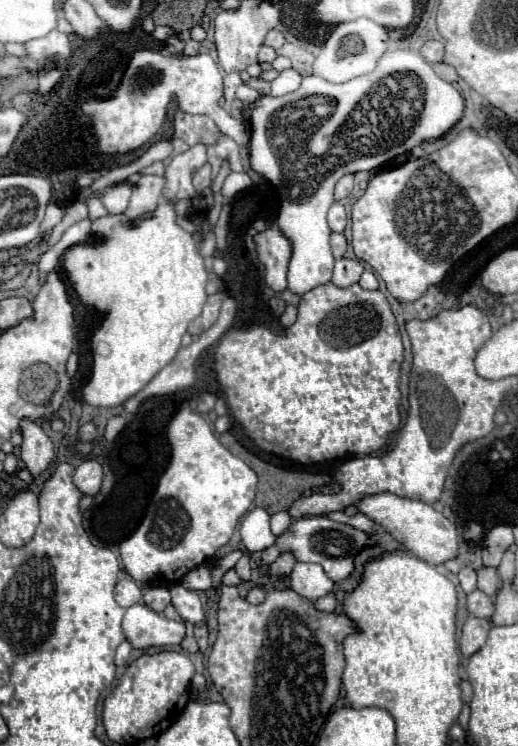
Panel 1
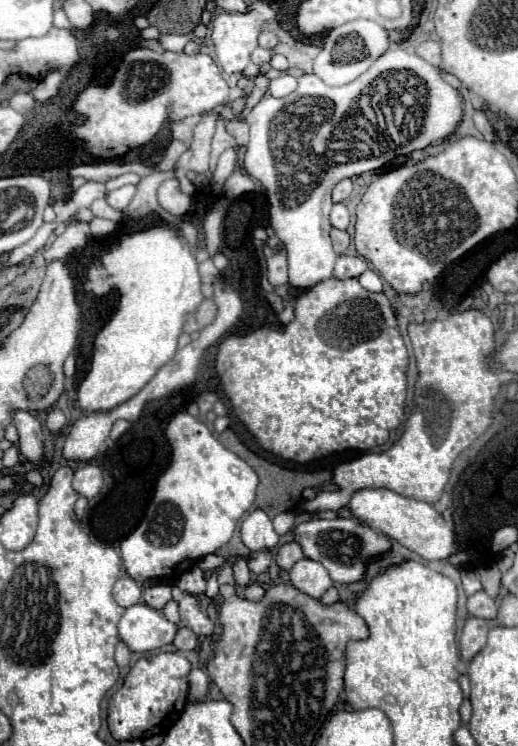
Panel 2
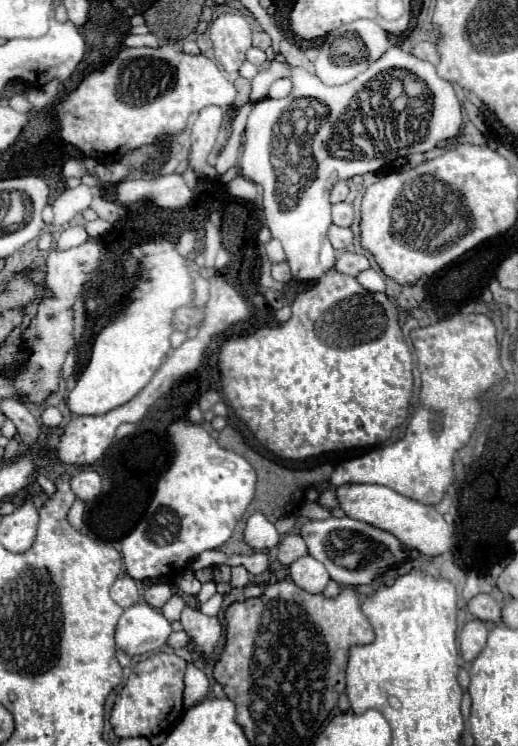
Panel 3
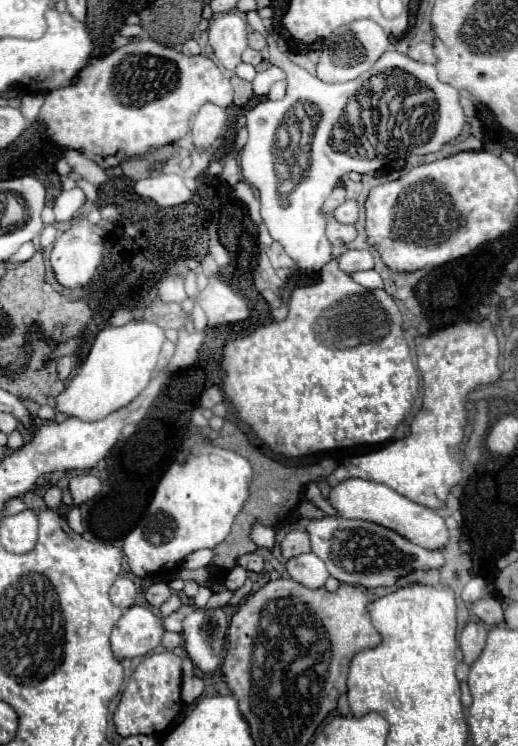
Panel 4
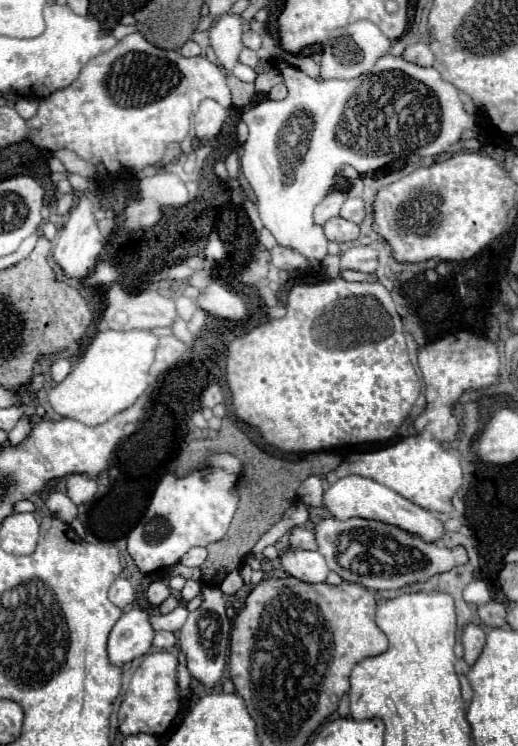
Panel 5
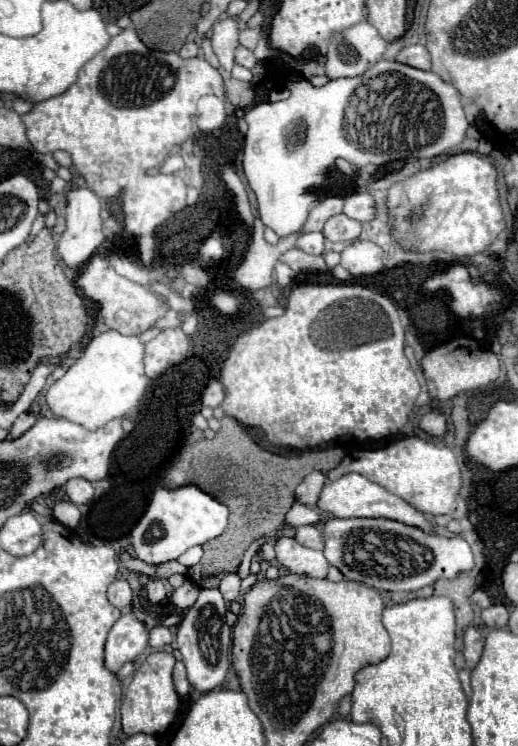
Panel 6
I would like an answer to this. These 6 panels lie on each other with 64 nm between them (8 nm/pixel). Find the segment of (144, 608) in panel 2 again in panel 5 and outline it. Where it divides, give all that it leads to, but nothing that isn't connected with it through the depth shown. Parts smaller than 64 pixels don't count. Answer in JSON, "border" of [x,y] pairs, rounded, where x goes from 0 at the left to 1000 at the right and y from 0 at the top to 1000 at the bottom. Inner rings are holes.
{"border":[[[270,815],[243,818],[220,836],[208,855],[212,887],[236,893],[266,879],[278,879],[293,869],[297,850],[286,820]]]}

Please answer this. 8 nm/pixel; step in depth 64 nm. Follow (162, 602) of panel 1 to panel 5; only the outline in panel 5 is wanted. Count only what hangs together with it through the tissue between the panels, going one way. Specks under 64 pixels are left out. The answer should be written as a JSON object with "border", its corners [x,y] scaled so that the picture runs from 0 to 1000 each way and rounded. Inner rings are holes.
{"border":[[[301,777],[301,780],[293,780],[293,783],[286,786],[282,799],[286,799],[286,807],[290,807],[293,812],[309,812],[309,810],[328,799],[328,788],[320,786],[320,780]]]}

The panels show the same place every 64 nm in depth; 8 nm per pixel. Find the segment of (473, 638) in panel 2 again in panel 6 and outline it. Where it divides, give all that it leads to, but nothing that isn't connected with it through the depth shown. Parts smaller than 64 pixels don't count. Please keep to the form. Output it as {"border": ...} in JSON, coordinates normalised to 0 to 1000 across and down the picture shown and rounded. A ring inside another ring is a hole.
{"border":[[[903,839],[896,847],[896,882],[900,882],[900,893],[915,895],[931,879],[931,869],[934,869],[934,855],[931,847],[915,839]]]}

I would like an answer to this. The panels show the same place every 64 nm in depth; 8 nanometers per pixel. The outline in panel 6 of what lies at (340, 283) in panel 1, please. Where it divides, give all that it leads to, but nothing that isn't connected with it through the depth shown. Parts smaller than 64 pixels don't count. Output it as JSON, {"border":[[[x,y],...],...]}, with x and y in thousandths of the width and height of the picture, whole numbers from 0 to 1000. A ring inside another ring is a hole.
{"border":[[[680,324],[656,343],[656,354],[683,370],[714,370],[737,362],[737,332],[722,324]]]}

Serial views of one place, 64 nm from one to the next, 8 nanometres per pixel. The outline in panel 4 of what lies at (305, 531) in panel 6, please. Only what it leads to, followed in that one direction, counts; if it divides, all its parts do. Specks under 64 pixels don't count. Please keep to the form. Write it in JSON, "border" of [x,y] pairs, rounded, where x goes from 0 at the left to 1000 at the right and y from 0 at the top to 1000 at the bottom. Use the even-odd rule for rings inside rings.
{"border":[[[571,708],[556,710],[552,718],[541,724],[541,740],[544,740],[548,751],[560,751],[595,737],[598,737],[598,724],[587,710],[571,710]]]}

